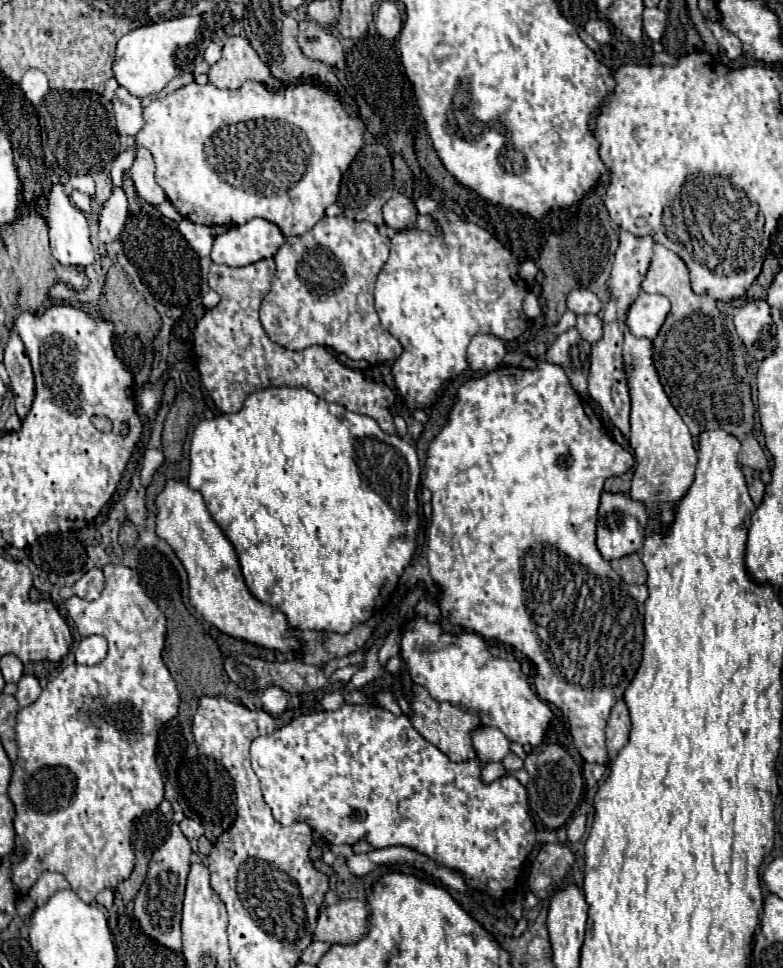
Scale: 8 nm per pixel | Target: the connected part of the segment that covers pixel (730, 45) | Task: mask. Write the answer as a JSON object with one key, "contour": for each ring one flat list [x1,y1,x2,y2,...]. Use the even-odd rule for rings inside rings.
{"contour":[[706,19,706,22,708,28,712,30,714,38,718,40,718,44,724,48,726,56,728,56,730,60,738,60,738,58,742,56,742,44,740,44,740,40,738,40,734,34,730,34,726,28,722,28,718,22,713,22,709,19]]}

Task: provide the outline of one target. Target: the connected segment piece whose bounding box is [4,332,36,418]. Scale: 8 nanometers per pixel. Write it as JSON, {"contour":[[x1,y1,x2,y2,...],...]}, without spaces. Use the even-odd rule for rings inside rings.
{"contour":[[16,332,10,334,8,346,4,350,4,366,6,366,10,380,12,380,16,412,20,418,24,418,30,412,36,388,34,388,34,372,30,366,28,352]]}

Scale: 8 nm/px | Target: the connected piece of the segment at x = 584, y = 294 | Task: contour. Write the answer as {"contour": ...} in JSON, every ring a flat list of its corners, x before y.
{"contour":[[572,290,568,294,568,308,576,314,598,314,602,310,602,302,590,290]]}

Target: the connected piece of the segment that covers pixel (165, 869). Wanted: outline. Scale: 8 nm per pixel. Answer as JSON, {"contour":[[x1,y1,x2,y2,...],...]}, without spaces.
{"contour":[[172,824,168,840,156,850,156,854,150,860,148,876,144,880,144,886,140,888,136,900,134,900,134,916,146,936,156,940,168,950,180,952,182,950,182,938,180,938,180,914,182,914,182,898,184,898,184,886,186,876,190,870,190,842,180,832,178,824]]}

